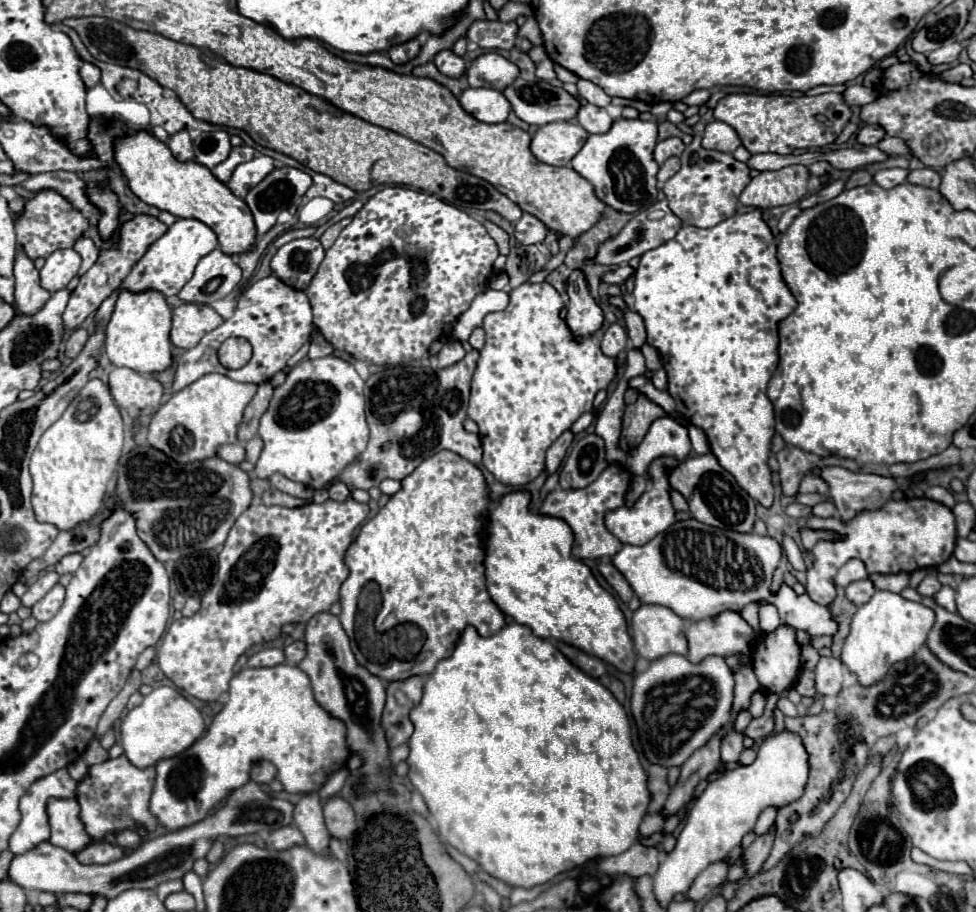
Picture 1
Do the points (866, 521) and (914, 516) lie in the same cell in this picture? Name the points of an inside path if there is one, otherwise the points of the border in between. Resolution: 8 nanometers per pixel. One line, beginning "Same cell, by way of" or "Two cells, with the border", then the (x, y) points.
Same cell, by way of (892, 522)

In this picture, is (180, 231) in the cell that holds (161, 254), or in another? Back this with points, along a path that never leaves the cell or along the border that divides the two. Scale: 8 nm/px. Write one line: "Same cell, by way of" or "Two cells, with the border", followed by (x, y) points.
Same cell, by way of (168, 241)

